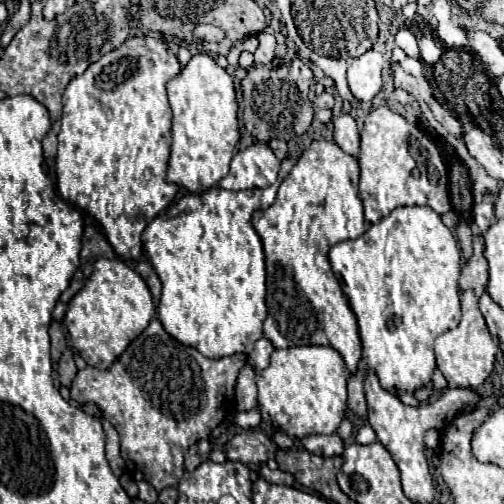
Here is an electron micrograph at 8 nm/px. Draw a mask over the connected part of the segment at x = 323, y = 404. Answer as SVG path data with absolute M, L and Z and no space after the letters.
M289 347L275 349L267 369L259 371L257 401L262 419L289 437L335 433L347 413L349 371L343 357L333 347Z

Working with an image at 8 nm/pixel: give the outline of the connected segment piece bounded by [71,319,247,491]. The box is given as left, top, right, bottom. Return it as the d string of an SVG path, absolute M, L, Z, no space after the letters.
M153 319L143 333L139 333L129 347L115 359L115 363L101 371L95 367L85 367L77 371L71 383L71 399L77 403L93 401L101 407L105 419L109 419L121 437L121 457L133 475L133 479L145 479L157 491L165 487L177 487L179 479L183 477L183 455L187 449L205 439L233 409L235 395L233 387L241 367L247 363L245 355L231 355L223 359L207 359L197 349L181 345L175 341L159 323Z

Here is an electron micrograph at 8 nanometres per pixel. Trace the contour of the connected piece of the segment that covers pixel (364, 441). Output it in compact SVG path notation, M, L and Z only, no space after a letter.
M365 423L359 431L357 431L357 439L355 439L357 443L361 443L361 445L369 445L369 443L375 443L377 441L377 437L375 437L375 431L371 429L371 425L369 423Z

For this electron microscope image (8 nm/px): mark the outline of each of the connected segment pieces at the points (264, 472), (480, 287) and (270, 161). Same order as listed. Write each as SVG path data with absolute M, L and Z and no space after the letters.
M261 465L261 471L259 475L267 481L267 483L277 483L277 485L293 485L295 479L291 473L285 473L285 471L271 471L267 465Z
M477 231L473 235L473 255L467 261L467 267L463 267L461 271L461 279L459 279L459 287L461 291L471 289L475 291L477 297L481 297L486 291L488 282L488 263L483 257L483 235Z
M253 143L245 151L239 151L229 167L229 173L217 183L223 189L265 189L277 181L279 159L273 155L267 143Z

